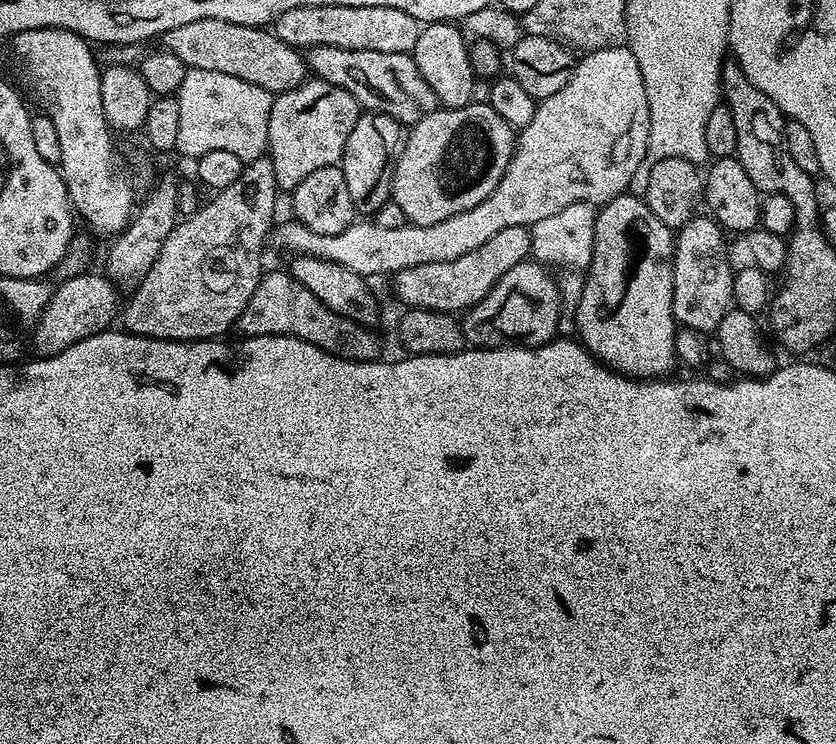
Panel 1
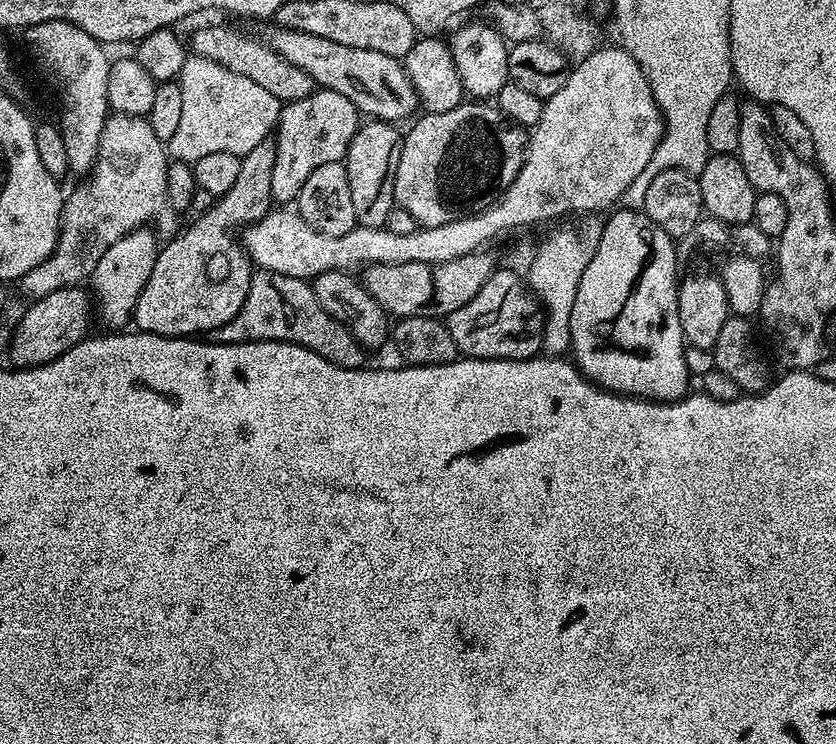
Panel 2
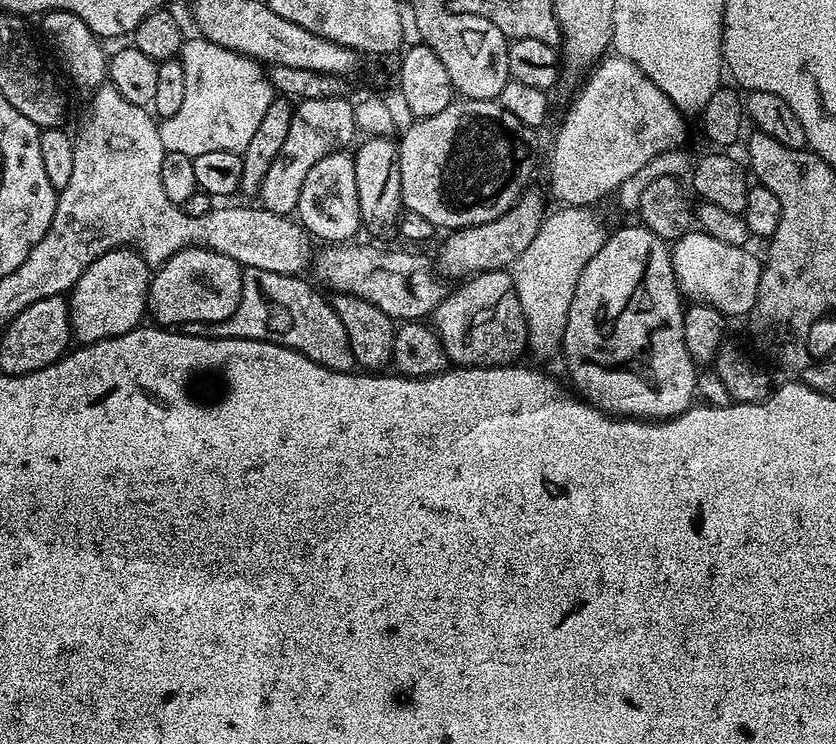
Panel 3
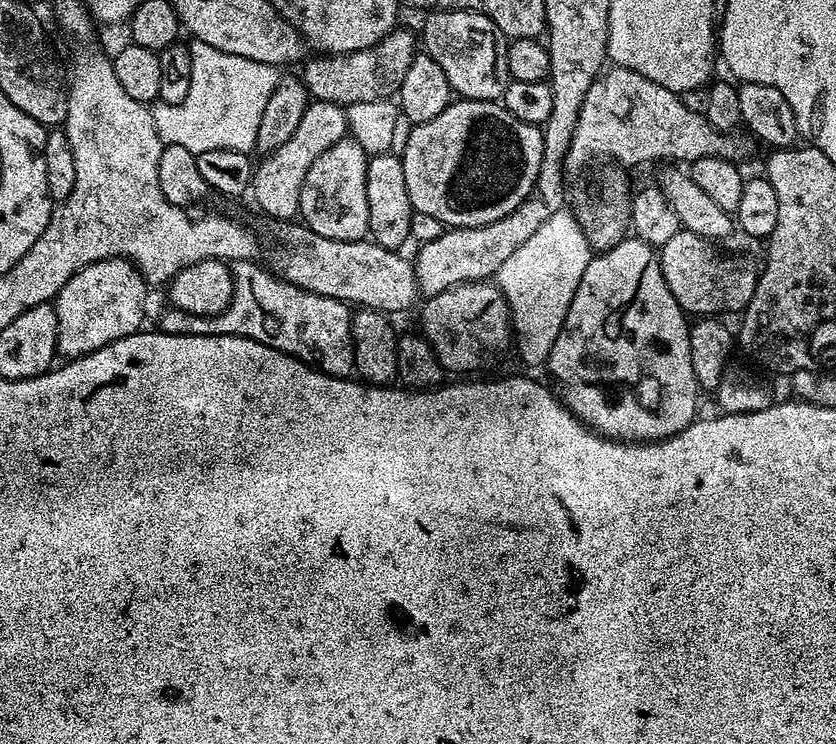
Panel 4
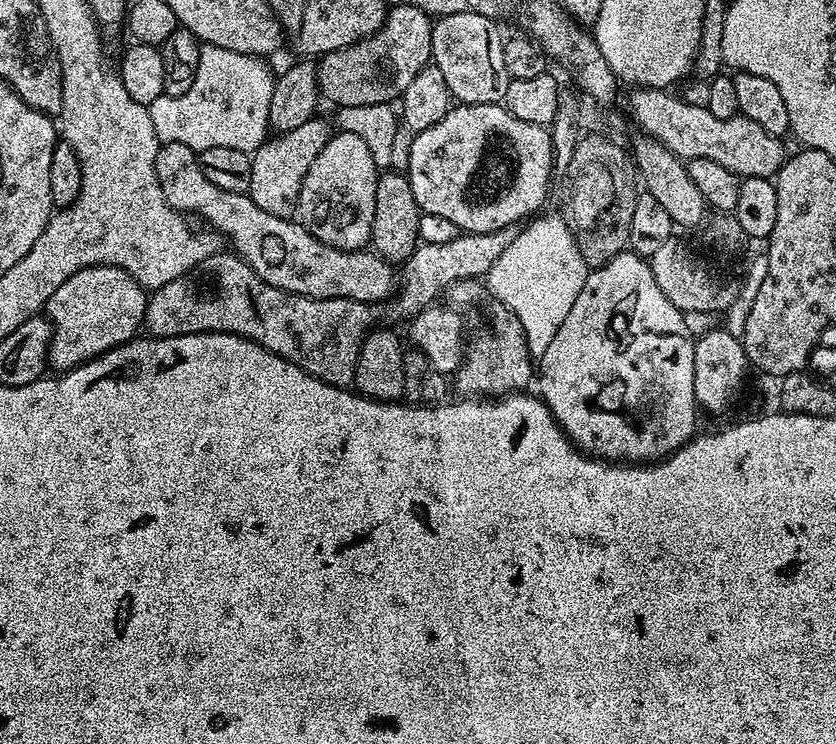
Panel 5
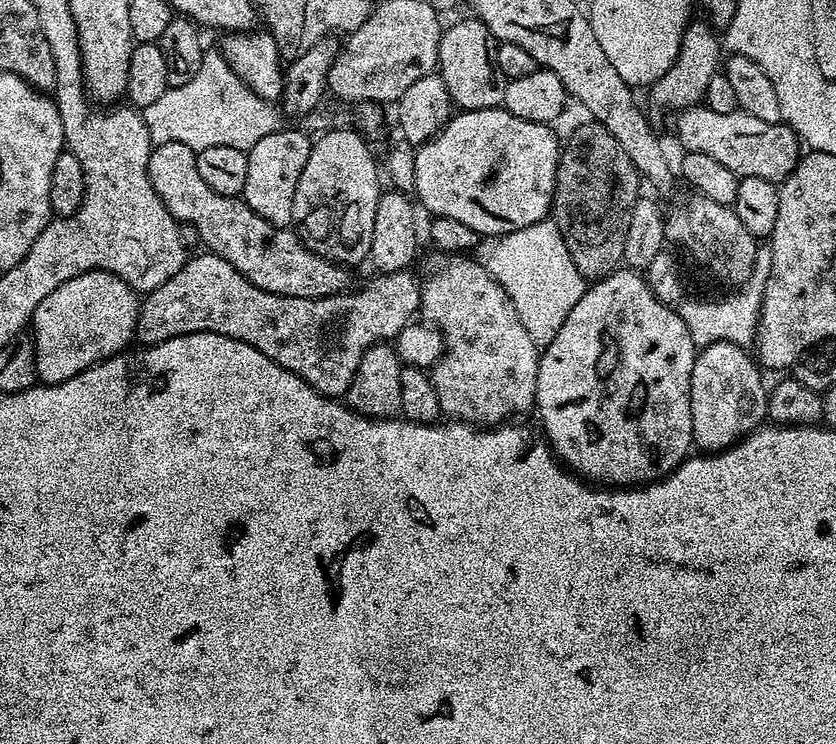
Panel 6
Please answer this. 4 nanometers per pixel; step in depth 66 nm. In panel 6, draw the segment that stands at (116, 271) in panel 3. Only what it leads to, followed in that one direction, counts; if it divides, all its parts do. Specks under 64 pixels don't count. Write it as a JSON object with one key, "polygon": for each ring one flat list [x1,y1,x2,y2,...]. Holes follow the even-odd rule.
{"polygon":[[83,272,70,282,62,282,58,290,50,290,38,310,34,310,30,335,36,351,36,378,41,384,61,384,88,368,101,364,111,356,118,356,133,343,136,335,136,323,140,313,141,297,122,278,109,272]]}

